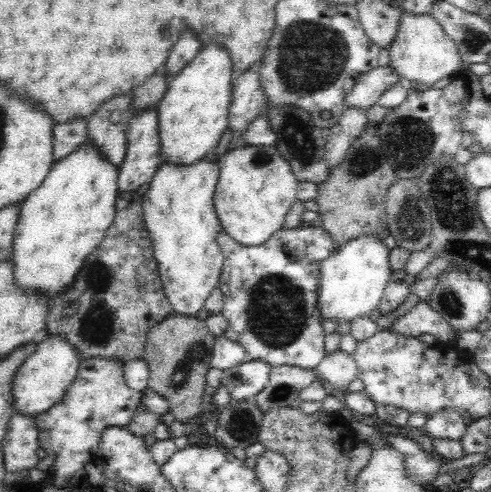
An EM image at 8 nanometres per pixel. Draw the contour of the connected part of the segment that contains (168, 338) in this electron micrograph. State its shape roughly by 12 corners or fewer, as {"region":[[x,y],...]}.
{"region":[[176,312],[147,334],[148,387],[178,422],[204,410],[215,336]]}

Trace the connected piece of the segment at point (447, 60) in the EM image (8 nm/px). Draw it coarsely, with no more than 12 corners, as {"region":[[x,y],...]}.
{"region":[[402,11],[389,67],[435,86],[459,74],[452,37],[428,12]]}

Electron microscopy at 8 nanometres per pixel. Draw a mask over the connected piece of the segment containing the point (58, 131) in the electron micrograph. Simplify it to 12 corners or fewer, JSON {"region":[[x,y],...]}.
{"region":[[88,117],[57,124],[54,161],[88,138]]}

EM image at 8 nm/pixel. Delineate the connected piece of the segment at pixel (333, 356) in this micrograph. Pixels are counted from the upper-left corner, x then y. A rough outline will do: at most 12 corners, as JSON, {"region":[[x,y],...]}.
{"region":[[340,347],[315,369],[323,382],[345,393],[357,378],[353,353]]}

